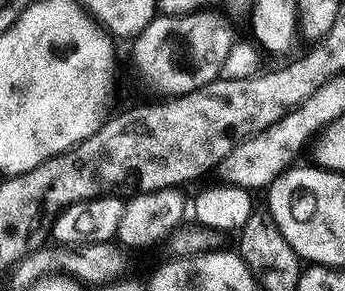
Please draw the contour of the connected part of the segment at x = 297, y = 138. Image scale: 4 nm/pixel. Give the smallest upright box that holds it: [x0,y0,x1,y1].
[217,108,327,190]

